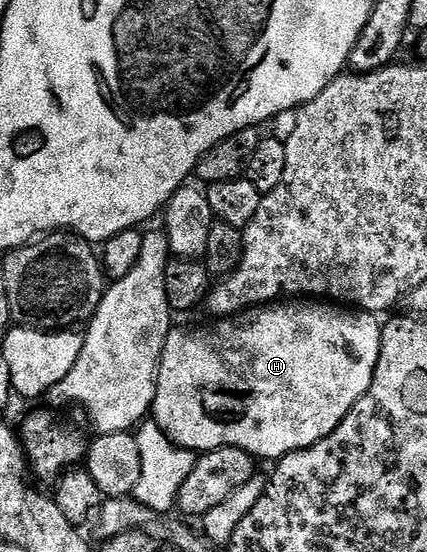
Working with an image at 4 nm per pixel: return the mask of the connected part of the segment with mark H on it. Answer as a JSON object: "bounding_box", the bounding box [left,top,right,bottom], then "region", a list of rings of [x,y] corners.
{"bounding_box":[153,301,383,460],"region":[[[279,301],[274,305],[256,307],[249,317],[223,317],[212,327],[199,327],[196,331],[173,329],[167,334],[163,356],[159,362],[159,380],[153,408],[153,422],[161,428],[179,447],[196,453],[215,451],[218,447],[236,447],[254,455],[256,460],[284,459],[289,453],[312,447],[317,441],[329,437],[343,418],[353,409],[353,405],[369,389],[373,373],[377,369],[377,357],[381,353],[383,323],[378,314],[358,309],[348,309],[343,305],[332,305],[327,301]]]}

